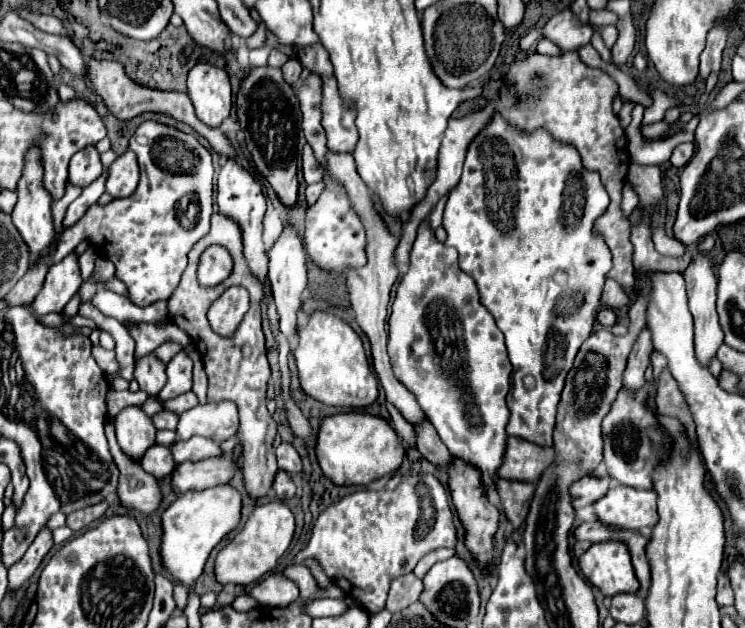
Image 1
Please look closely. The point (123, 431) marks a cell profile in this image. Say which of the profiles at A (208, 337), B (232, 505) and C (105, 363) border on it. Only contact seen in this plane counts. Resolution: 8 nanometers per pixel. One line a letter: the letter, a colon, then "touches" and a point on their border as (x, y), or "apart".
A: apart
B: apart
C: apart

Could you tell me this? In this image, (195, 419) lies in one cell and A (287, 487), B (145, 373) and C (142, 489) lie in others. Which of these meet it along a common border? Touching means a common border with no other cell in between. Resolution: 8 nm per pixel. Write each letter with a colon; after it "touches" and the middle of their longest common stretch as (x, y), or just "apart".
A: apart
B: apart
C: apart

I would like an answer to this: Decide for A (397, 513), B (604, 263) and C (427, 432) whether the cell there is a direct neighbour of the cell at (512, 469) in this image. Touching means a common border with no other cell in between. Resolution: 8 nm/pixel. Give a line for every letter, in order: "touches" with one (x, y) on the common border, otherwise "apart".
A: apart
B: touches (529, 441)
C: apart

